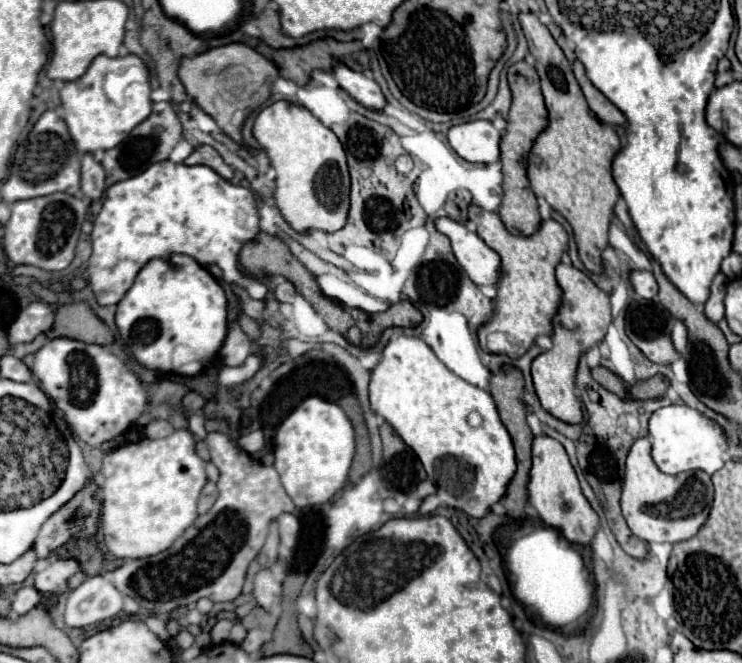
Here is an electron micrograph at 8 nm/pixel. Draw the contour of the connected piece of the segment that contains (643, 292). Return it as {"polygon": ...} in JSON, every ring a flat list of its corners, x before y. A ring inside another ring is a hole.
{"polygon":[[631,270,629,274,631,278,631,286,633,286,633,292,641,298,655,298,657,294,657,282,653,278,653,274,649,270]]}

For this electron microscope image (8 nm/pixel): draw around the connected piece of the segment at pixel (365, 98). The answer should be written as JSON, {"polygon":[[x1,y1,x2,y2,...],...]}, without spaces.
{"polygon":[[335,64,331,68,333,78,339,82,339,86,359,104,363,104,369,110,381,110,385,106,385,96,381,92,381,88,377,86,377,82,361,72,355,72,351,68,347,68,345,64]]}

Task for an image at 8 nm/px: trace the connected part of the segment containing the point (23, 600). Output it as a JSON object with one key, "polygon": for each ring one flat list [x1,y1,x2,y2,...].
{"polygon":[[19,588,13,602,13,616,23,616,39,604,39,592,35,588]]}

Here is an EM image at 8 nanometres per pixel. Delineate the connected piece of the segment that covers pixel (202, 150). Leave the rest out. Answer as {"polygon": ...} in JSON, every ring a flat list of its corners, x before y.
{"polygon":[[207,144,195,148,195,150,189,154,189,158,185,160,185,164,189,164,189,166,193,166,193,164,205,164,205,166,213,168,213,170,215,170,219,176,223,176,225,180,231,180,231,176,233,176,233,168,227,166,227,164,223,162,223,158,217,154,217,150,213,150,213,148,207,146]]}

